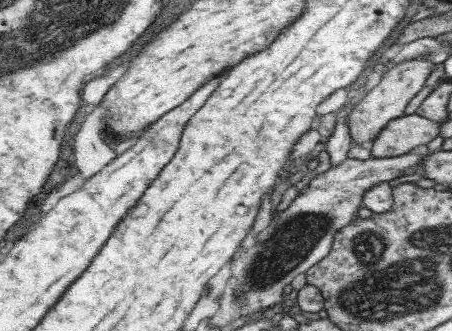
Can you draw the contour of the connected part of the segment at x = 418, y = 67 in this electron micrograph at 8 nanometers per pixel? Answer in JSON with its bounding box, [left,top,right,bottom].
[346,58,434,144]

